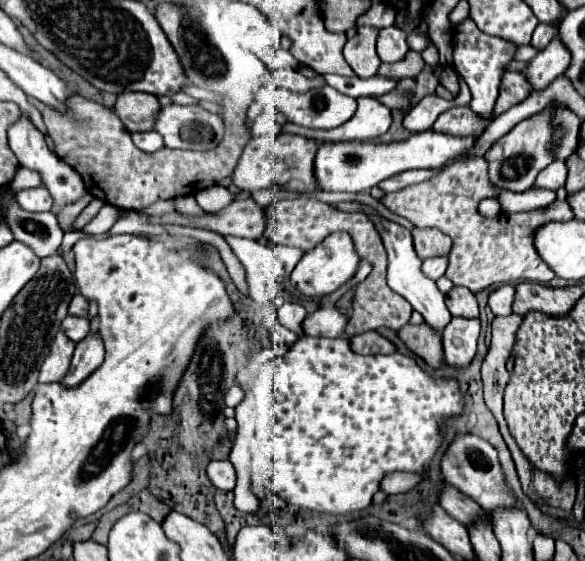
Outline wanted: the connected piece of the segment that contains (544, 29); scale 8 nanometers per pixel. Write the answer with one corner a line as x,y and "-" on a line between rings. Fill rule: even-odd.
562,18
556,20
556,22
550,22
550,24
540,22
540,24
536,26
536,30
534,30
532,46
536,46
538,50
542,50
542,48
552,40
552,38
558,36
558,26
560,26
560,22
562,22

